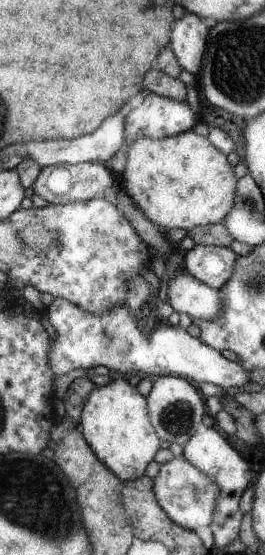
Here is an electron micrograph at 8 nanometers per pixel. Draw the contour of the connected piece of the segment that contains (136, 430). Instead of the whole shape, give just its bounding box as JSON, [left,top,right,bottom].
[78,375,161,481]

